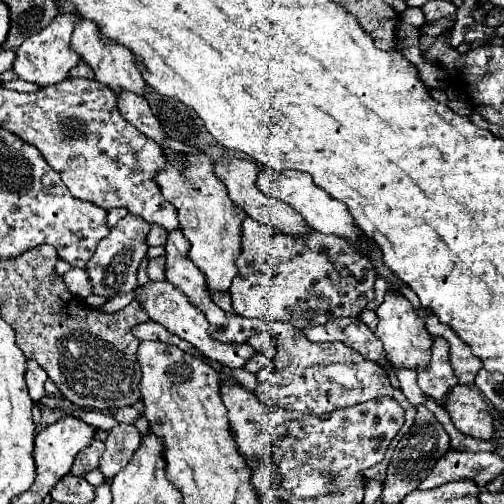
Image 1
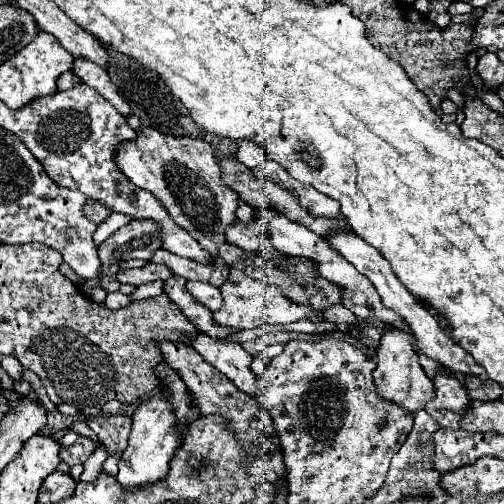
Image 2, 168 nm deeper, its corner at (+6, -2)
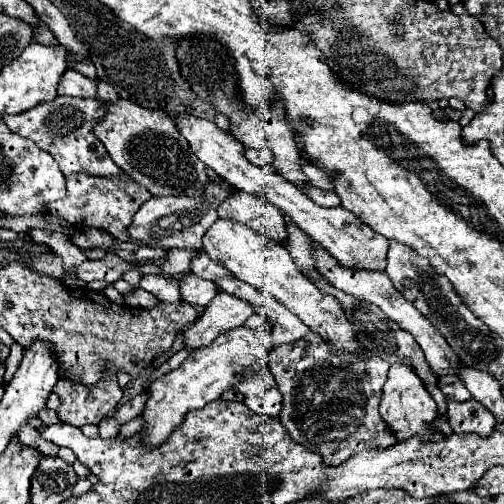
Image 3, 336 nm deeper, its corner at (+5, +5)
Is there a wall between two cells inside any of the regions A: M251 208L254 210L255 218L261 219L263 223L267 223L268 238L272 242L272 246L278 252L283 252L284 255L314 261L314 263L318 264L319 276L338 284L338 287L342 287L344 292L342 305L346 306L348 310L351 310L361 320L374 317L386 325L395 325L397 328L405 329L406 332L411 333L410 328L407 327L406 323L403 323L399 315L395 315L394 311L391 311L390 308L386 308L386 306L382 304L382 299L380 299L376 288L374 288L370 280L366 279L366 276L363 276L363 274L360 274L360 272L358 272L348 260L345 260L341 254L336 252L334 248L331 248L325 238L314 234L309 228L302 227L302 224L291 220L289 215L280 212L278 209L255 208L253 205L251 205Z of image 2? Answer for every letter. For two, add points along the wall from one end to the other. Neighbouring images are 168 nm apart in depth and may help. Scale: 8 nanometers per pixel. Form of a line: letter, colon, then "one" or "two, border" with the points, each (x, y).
A: one

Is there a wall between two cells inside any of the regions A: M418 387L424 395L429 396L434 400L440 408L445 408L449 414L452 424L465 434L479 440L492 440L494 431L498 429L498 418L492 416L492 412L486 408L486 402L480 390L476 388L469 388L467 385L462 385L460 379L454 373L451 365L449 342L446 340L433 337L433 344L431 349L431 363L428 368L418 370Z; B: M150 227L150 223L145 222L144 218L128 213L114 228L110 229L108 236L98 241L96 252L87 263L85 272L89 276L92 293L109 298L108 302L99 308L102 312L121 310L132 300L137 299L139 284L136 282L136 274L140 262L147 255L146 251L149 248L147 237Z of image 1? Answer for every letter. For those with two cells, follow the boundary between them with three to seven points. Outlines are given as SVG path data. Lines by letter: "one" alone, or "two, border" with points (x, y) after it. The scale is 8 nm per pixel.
A: two, border (460, 383), (455, 385), (446, 395), (445, 407)
B: two, border (136, 289), (117, 293), (109, 299)

